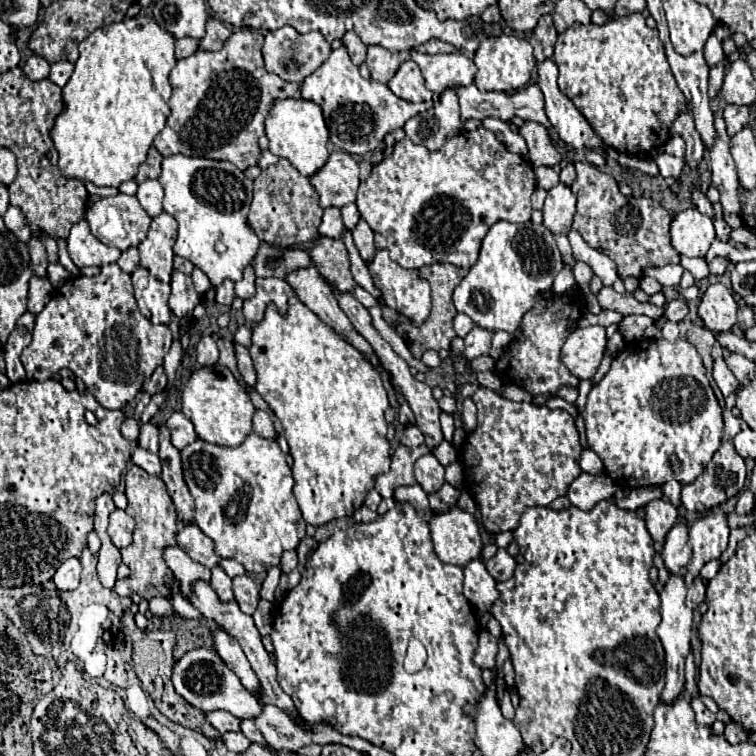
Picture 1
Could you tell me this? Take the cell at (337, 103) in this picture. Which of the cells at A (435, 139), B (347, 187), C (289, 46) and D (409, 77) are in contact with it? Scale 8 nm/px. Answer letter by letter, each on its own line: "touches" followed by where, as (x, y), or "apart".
A: touches (408, 119)
B: touches (345, 151)
C: touches (317, 68)
D: touches (397, 95)

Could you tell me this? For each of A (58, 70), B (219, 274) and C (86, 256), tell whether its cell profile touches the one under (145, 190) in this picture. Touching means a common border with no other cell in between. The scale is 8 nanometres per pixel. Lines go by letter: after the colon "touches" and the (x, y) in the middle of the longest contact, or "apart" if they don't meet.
A: apart
B: touches (163, 191)
C: apart

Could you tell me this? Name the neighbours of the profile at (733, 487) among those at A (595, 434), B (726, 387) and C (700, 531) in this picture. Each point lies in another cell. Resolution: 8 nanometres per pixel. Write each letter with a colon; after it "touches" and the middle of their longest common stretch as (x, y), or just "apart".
A: touches (705, 466)
B: apart
C: touches (709, 510)

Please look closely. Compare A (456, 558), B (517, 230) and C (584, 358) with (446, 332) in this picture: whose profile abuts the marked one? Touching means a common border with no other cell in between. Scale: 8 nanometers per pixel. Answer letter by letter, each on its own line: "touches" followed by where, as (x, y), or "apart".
A: apart
B: touches (452, 296)
C: apart

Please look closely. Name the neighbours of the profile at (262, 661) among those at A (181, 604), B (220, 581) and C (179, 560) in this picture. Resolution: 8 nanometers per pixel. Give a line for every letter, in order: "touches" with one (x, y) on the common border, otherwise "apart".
A: touches (193, 605)
B: touches (218, 595)
C: touches (192, 585)

